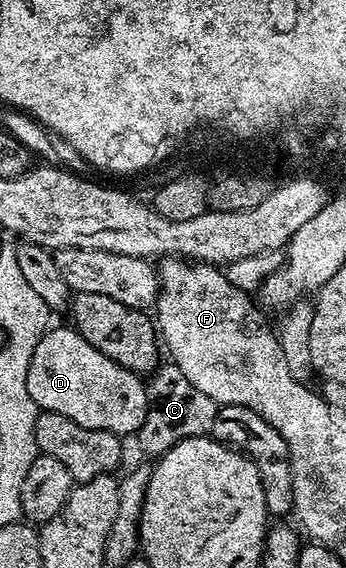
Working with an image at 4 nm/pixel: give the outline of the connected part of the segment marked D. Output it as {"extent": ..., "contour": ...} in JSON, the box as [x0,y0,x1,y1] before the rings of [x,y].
{"extent":[27,326,149,436],"contour":[[[56,326],[41,335],[27,368],[27,392],[31,392],[31,400],[35,400],[38,411],[67,416],[67,420],[75,420],[75,424],[83,424],[83,428],[106,430],[118,436],[136,435],[149,407],[149,391],[142,375],[133,373],[99,352],[77,329]]]}

